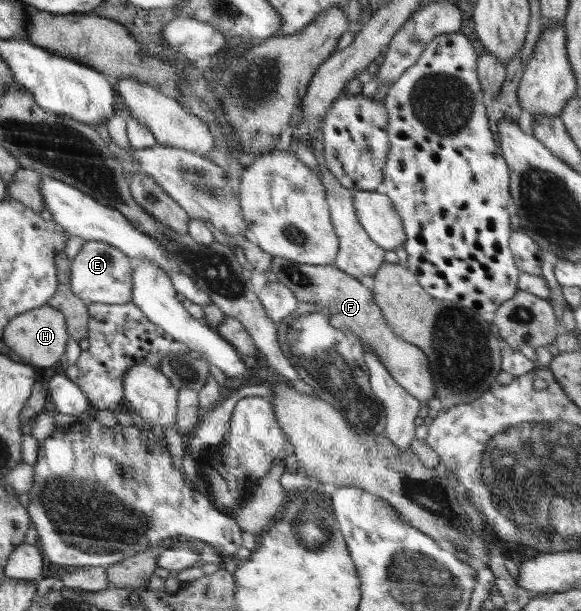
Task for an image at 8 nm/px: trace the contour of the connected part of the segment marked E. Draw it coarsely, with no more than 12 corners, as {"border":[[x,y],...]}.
{"border":[[87,241],[73,293],[88,304],[132,299],[134,260]]}

